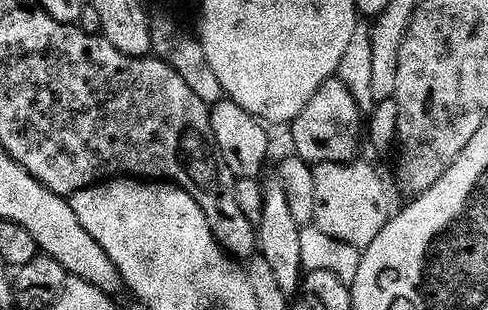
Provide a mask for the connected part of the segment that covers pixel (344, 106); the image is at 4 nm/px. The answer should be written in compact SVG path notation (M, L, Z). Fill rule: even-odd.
M335 76L308 100L304 112L294 119L290 130L295 137L294 153L305 162L320 165L353 163L359 157L362 140L364 144L364 111L353 99L347 84Z

